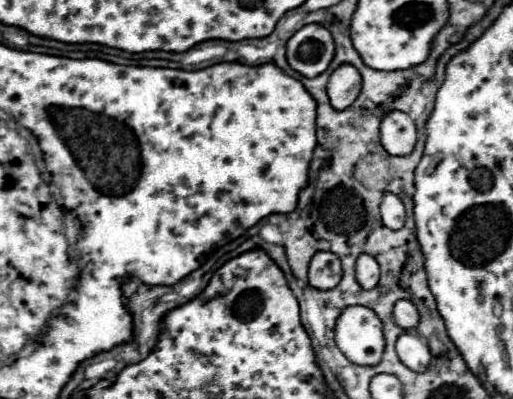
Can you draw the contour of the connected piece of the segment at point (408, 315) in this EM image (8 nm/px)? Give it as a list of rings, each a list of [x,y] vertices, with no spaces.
[[[401,299],[401,301],[397,301],[395,307],[393,307],[393,319],[395,319],[395,323],[397,323],[401,329],[411,331],[411,329],[415,329],[417,323],[419,323],[419,313],[415,311],[415,305],[413,305],[411,301]]]

